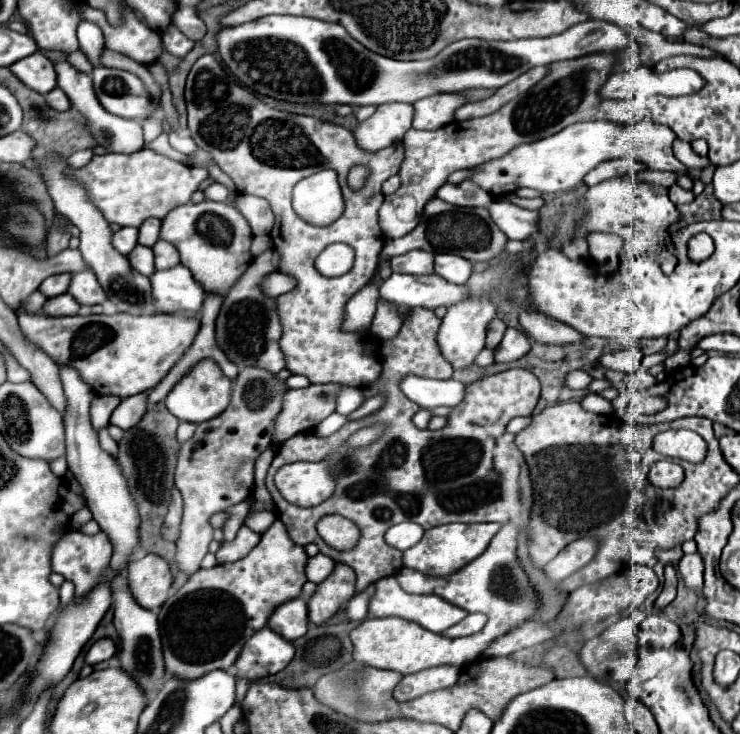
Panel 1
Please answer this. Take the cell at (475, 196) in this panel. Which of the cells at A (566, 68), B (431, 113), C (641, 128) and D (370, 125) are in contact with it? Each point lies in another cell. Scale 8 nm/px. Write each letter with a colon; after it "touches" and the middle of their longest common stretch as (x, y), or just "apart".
A: touches (439, 188)
B: apart
C: touches (482, 188)
D: apart

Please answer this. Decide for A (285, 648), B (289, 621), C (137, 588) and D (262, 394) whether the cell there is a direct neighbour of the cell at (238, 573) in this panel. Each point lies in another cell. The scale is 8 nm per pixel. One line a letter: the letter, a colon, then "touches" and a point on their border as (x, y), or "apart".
A: touches (244, 645)
B: touches (277, 606)
C: touches (164, 601)
D: touches (192, 573)

